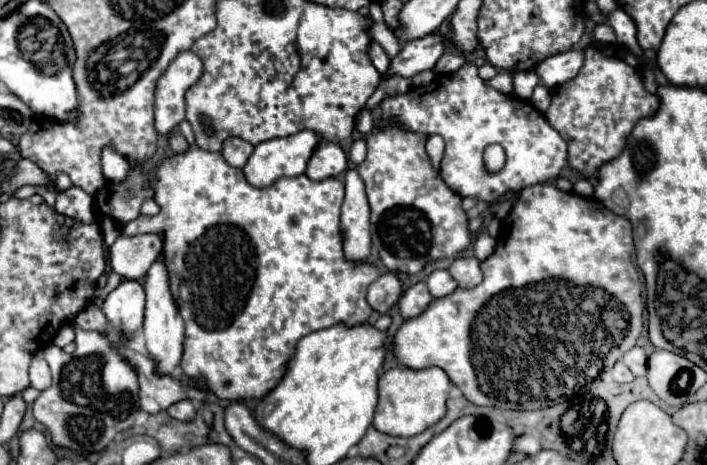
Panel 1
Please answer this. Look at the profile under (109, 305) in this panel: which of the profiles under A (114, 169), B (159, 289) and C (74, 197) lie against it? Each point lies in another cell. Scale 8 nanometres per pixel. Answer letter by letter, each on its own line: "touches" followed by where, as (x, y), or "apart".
A: apart
B: touches (144, 306)
C: apart

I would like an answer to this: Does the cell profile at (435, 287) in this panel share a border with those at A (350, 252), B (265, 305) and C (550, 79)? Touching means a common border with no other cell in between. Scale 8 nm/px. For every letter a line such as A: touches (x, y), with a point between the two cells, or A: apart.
A: apart
B: apart
C: apart

